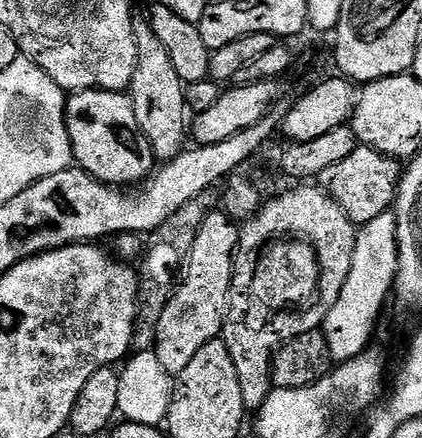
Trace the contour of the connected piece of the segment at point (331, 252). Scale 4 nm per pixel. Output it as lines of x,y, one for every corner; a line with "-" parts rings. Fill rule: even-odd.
299,184
296,190
287,190
280,198
264,201
259,207
260,216
269,216
269,224
273,228
281,230
297,230
303,232
307,236
317,238
317,248
319,254
323,258
329,258
327,262
333,266
325,266
327,268
327,276
325,278
325,296
335,294
341,296
341,288
345,288
345,280
349,276
349,268
353,264
353,248
355,247
355,235
357,227
354,222
349,220
349,216
345,216
345,212
332,200
330,194
326,190
315,184

